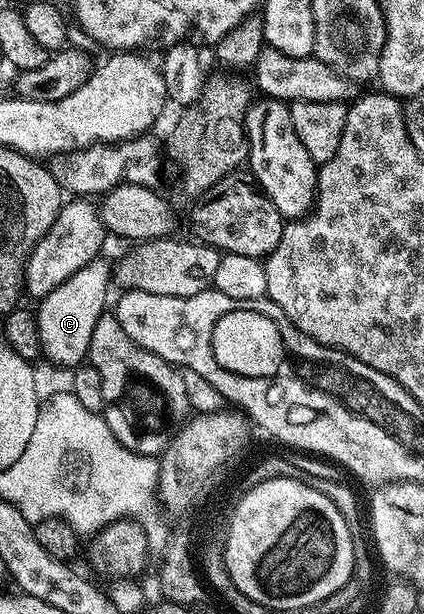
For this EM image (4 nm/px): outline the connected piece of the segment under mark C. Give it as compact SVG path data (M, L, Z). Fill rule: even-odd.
M96 259L81 267L61 287L49 291L38 302L39 309L34 310L37 327L41 331L42 356L48 357L55 365L78 367L87 361L89 339L93 339L93 327L97 319L108 308L107 288L113 285L112 262Z

